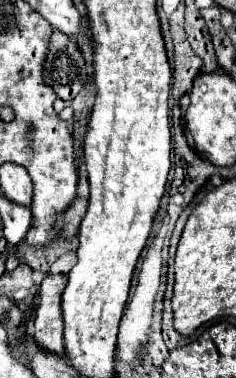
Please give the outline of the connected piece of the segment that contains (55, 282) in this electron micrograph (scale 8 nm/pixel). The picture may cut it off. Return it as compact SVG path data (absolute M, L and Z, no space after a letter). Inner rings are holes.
M45 274L39 284L39 306L35 314L35 342L63 356L63 322L59 312L59 296L65 288L67 274Z

